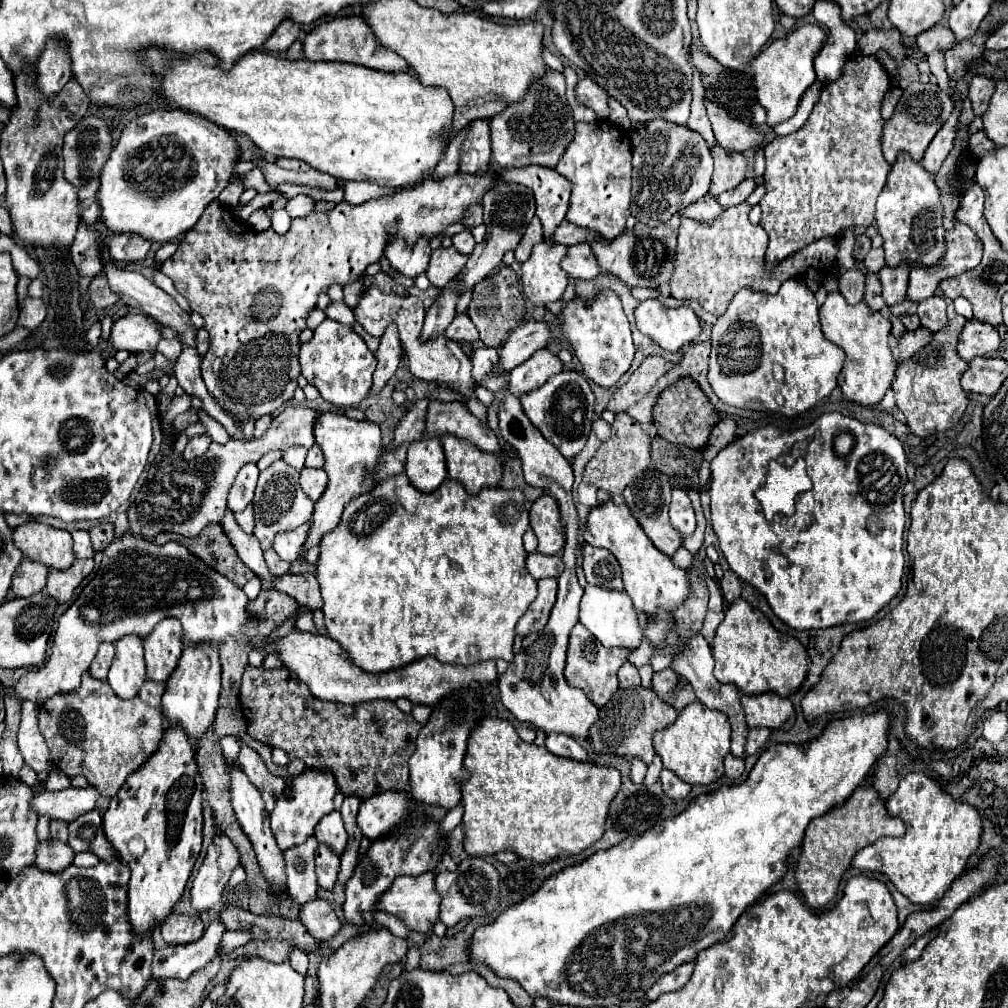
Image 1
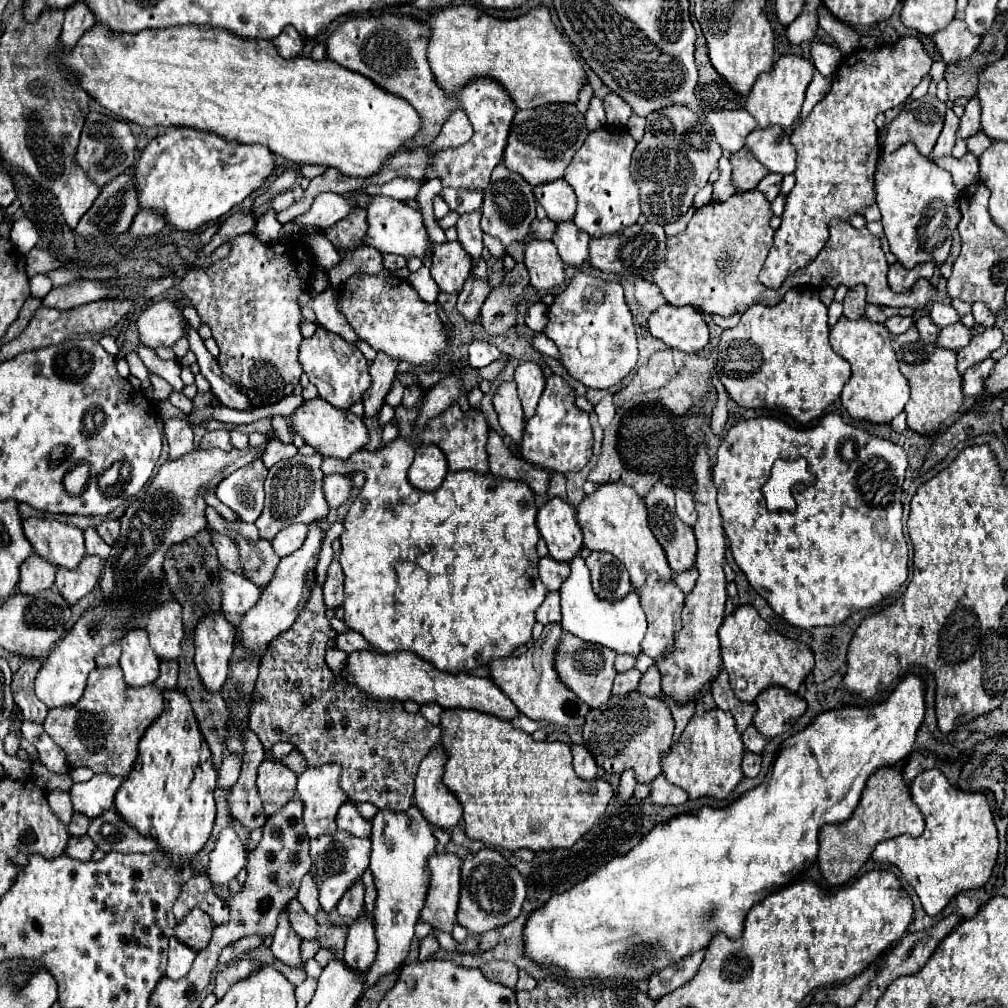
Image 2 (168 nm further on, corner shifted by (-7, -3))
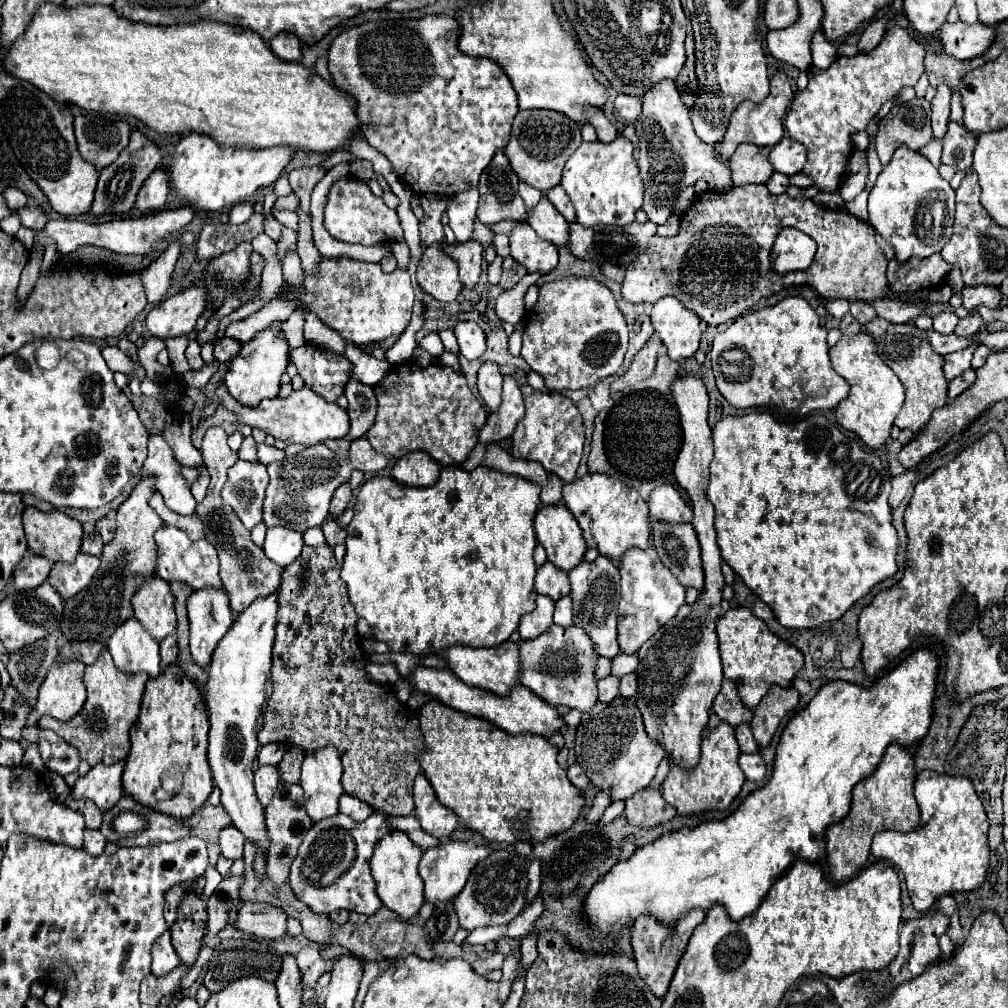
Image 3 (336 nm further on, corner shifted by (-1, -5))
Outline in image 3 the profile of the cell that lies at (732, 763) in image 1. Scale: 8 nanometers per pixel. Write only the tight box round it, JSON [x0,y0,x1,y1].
[740,753,766,781]

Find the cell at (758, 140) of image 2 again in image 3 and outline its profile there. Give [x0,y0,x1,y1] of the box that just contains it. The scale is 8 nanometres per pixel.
[770,135,806,175]

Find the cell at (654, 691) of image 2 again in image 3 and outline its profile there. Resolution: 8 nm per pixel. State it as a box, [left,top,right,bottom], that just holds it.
[620,673,638,697]

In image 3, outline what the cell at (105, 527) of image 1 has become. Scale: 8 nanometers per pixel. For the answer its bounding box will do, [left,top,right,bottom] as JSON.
[96,517,116,543]

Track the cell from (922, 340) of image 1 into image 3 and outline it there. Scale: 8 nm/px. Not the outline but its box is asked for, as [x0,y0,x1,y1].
[956,313,984,337]

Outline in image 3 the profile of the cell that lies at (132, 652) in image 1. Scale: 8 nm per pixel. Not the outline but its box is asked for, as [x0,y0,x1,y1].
[106,617,160,677]

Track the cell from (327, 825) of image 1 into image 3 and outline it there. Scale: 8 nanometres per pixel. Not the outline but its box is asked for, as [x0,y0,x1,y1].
[340,793,374,821]

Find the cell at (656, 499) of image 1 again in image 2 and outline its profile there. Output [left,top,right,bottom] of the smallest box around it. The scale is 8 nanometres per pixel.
[644,481,696,573]

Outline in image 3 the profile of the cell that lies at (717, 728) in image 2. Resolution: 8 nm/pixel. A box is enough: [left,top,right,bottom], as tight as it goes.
[662,723,744,815]

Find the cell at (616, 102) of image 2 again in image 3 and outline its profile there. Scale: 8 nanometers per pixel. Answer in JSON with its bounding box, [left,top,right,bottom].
[614,95,642,121]

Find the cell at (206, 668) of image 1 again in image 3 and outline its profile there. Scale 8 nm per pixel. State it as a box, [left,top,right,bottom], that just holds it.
[188,587,234,667]

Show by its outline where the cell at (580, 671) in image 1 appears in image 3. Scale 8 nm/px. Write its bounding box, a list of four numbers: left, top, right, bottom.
[520,625,598,711]

